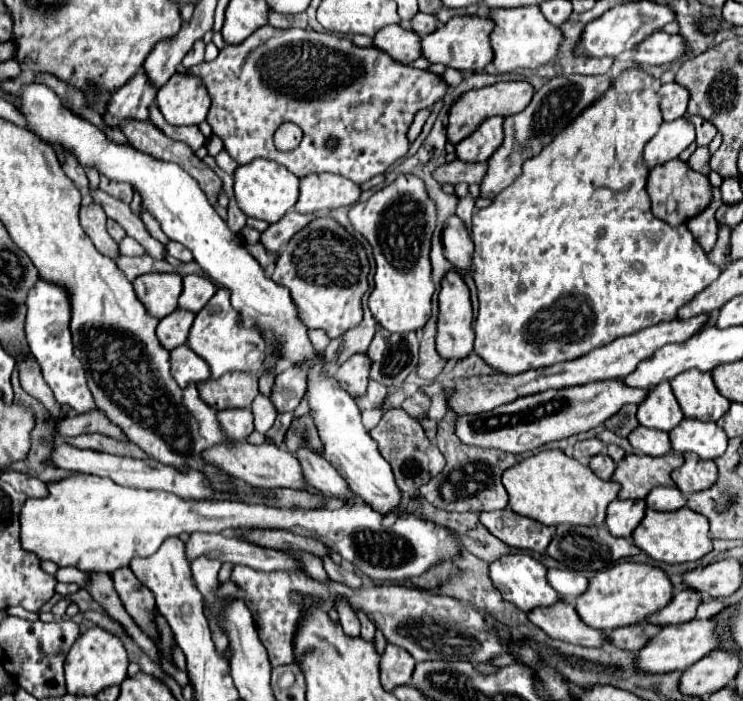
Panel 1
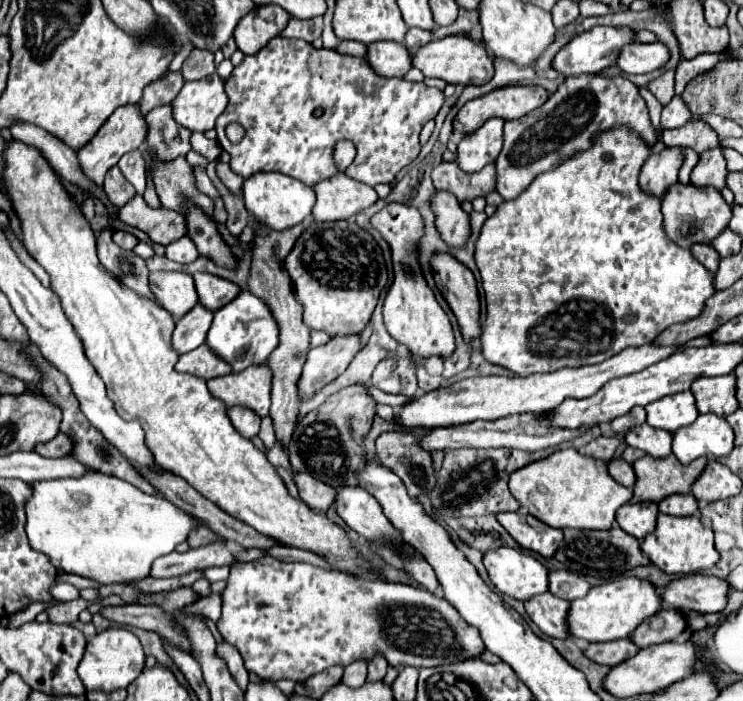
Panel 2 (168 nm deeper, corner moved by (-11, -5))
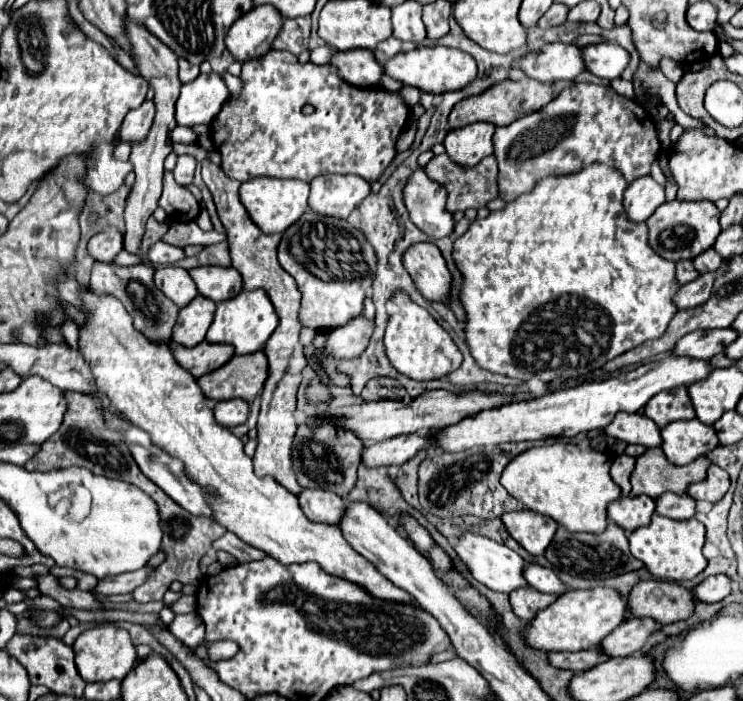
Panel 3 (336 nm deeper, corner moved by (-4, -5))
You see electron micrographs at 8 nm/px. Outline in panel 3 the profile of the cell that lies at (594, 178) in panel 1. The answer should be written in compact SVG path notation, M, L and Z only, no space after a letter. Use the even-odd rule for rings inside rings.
M591 163L589 167L581 169L579 173L571 175L553 175L541 179L533 191L519 195L515 201L507 203L499 211L491 211L485 219L475 219L467 233L459 237L453 245L453 259L463 273L463 289L461 289L461 301L467 311L467 327L465 327L465 339L471 349L473 359L487 371L501 373L505 377L513 377L519 381L529 381L531 377L541 379L543 383L555 381L555 379L569 379L569 377L581 377L585 373L601 369L607 361L615 359L617 355L649 341L657 339L665 333L669 327L669 321L679 311L675 305L675 295L679 291L679 283L675 277L675 261L663 259L649 247L649 233L645 223L633 223L627 219L623 209L623 193L625 193L627 181L619 169L607 163Z

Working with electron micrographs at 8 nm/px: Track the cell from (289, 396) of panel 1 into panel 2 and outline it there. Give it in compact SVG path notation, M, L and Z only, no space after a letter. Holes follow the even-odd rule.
M358 335L332 337L326 345L310 349L298 383L300 397L302 399L312 397L326 383L330 383L340 373L344 373L344 369L360 351L362 351L362 343Z

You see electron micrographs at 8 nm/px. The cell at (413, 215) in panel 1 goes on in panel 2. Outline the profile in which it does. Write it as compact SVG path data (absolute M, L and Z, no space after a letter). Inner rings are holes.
M390 203L382 211L378 211L372 217L374 229L382 233L382 237L392 247L392 263L394 263L394 283L388 289L388 295L384 299L384 323L388 333L406 349L416 361L428 359L432 355L438 355L442 359L450 357L456 349L454 345L454 331L450 325L448 315L438 305L432 289L426 285L418 255L416 255L416 243L424 233L422 217L414 207L402 205L402 203Z

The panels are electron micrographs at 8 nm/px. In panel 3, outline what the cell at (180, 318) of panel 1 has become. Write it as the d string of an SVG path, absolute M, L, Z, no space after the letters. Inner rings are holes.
M197 295L187 307L179 311L177 323L173 327L173 343L183 347L195 347L205 339L205 333L213 321L215 303Z

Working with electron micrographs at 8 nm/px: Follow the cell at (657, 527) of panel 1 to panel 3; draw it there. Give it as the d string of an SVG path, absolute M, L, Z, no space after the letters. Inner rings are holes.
M653 515L647 527L641 527L629 535L631 553L645 563L649 573L657 579L665 581L685 581L693 579L707 567L707 559L703 557L701 549L705 543L705 527L697 519L675 521L669 517Z

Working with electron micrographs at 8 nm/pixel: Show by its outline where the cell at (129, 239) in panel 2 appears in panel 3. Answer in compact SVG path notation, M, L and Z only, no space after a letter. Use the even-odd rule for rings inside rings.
M113 227L103 229L89 241L89 253L97 261L113 261L121 249L123 249L123 235Z

